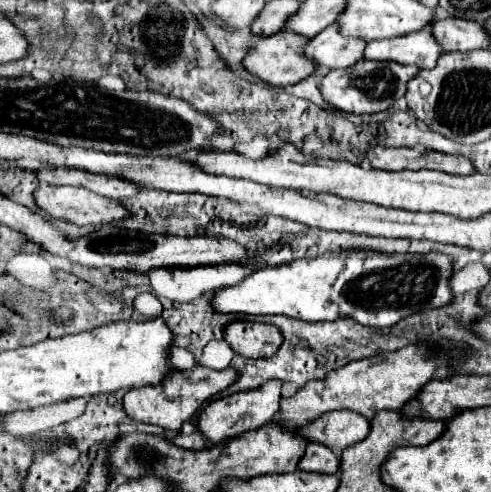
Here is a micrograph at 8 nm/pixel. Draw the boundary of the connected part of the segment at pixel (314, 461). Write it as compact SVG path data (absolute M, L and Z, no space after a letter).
M308 443L298 467L300 467L300 471L336 475L338 467L340 467L340 459L328 447L324 447L320 443Z

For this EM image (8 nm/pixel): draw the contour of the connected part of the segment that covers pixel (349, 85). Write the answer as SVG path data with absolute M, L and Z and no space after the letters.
M360 61L344 71L332 69L320 85L322 97L344 113L380 113L390 109L406 93L408 79L416 77L416 65L400 65L394 61Z

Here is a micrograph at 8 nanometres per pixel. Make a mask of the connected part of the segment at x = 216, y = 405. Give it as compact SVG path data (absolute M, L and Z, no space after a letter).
M268 381L262 387L258 387L258 391L242 391L242 393L234 393L230 397L220 397L216 401L212 401L198 417L198 431L212 443L220 443L224 439L236 437L244 431L262 427L264 423L270 423L278 409L280 409L280 381Z

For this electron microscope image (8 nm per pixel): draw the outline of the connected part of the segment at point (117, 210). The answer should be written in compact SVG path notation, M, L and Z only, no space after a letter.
M42 185L34 197L44 211L74 225L110 225L130 215L120 201L100 197L84 187Z

